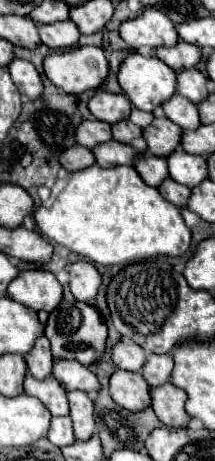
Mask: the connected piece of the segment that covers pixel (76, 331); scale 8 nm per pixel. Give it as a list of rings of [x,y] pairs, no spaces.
[[[62,301],[58,305],[58,309],[54,309],[48,317],[48,323],[44,327],[44,335],[50,339],[52,345],[52,355],[56,359],[74,359],[82,365],[92,365],[98,363],[102,359],[102,355],[106,353],[106,343],[108,343],[108,327],[102,321],[100,313],[96,307],[88,305],[88,303],[68,303]]]

